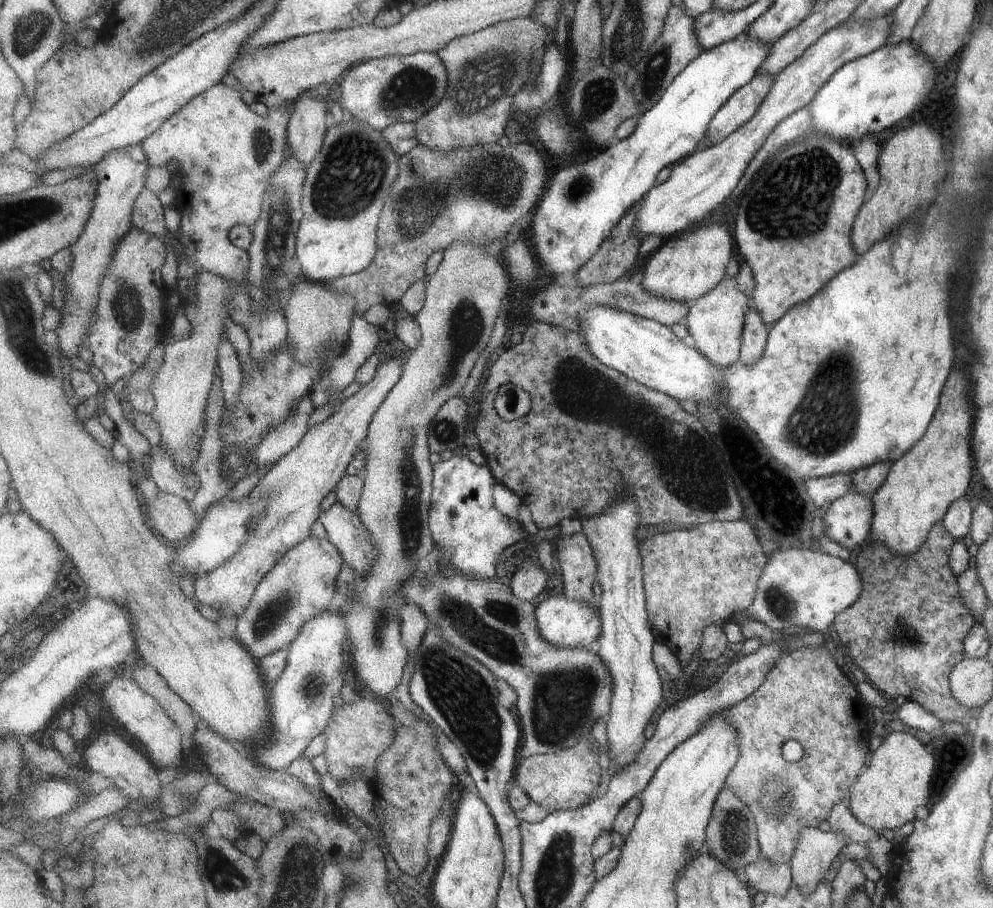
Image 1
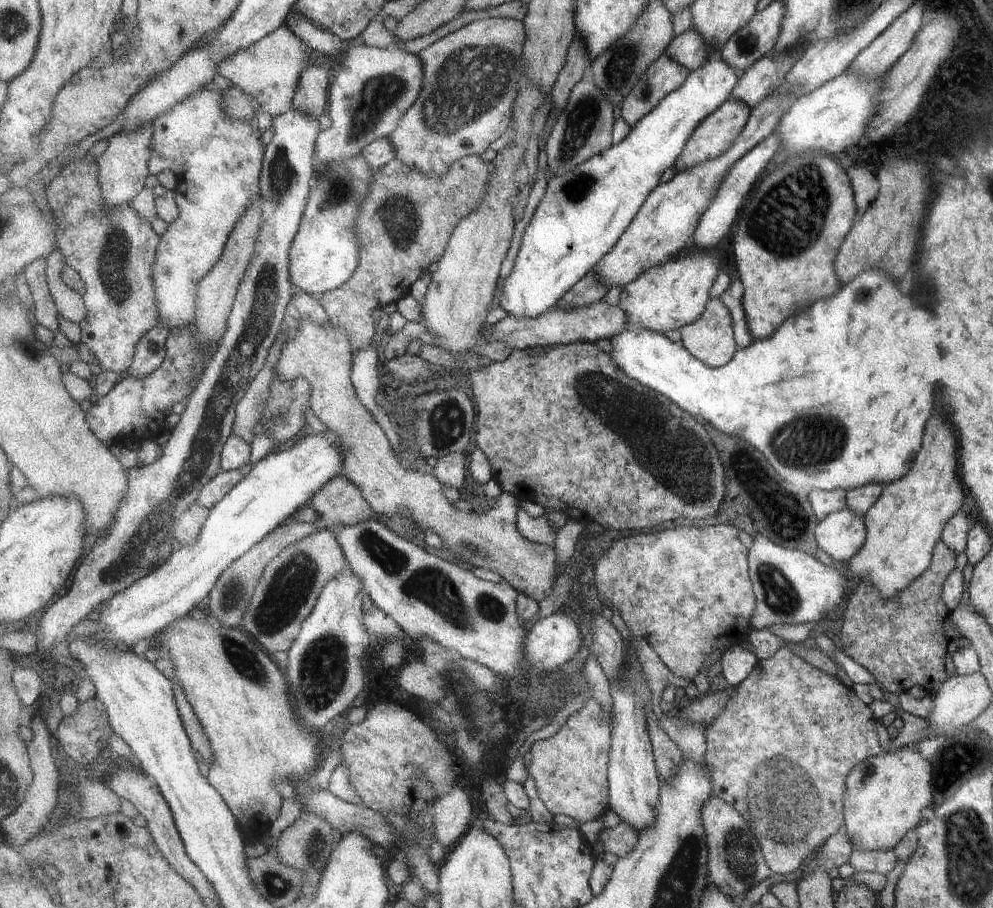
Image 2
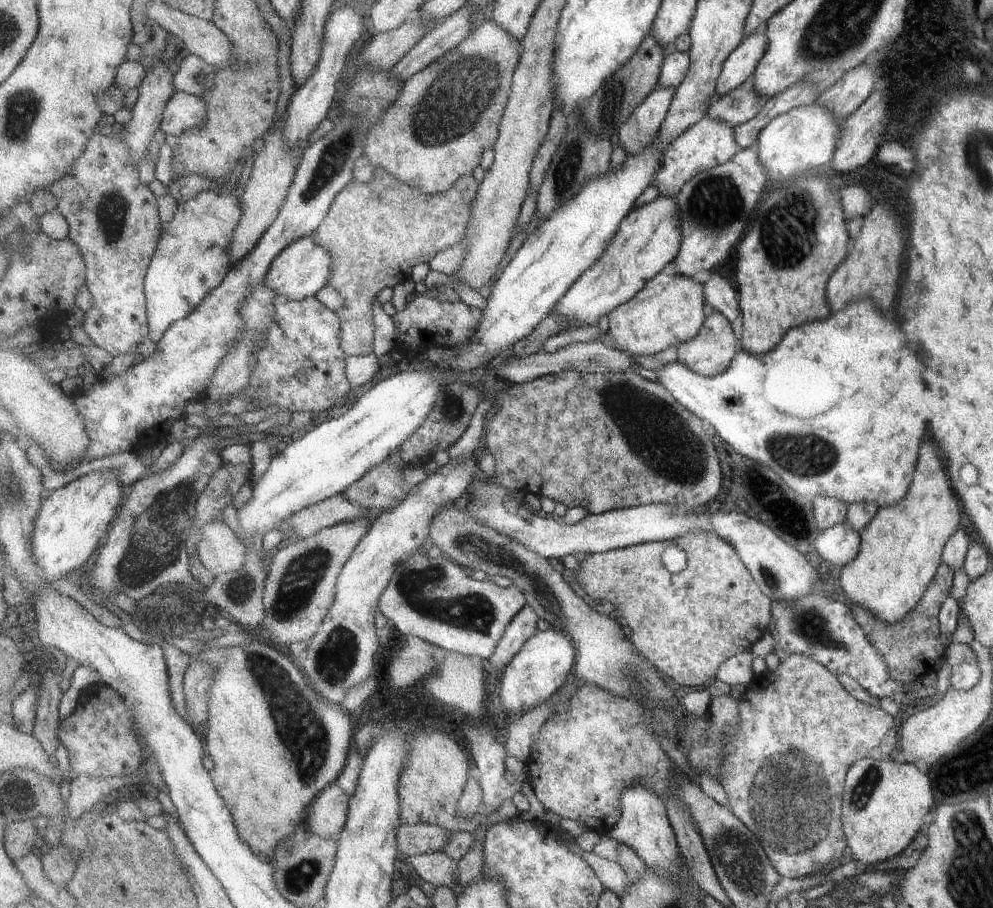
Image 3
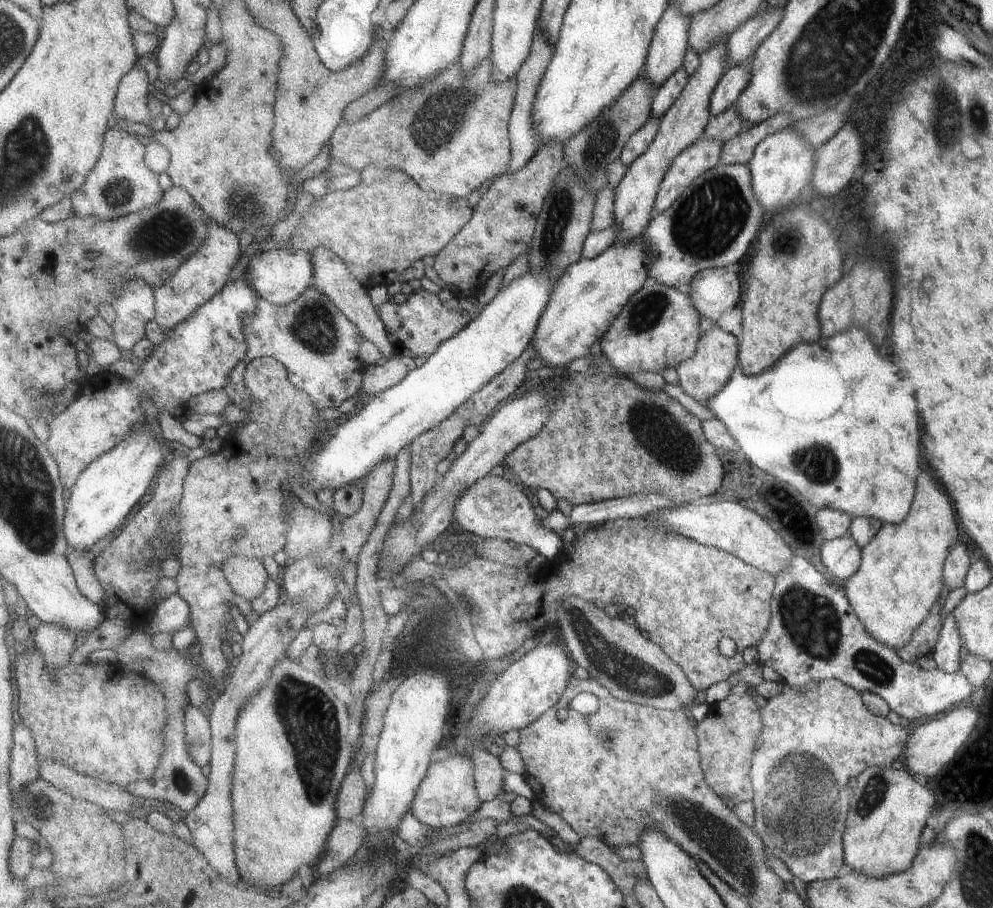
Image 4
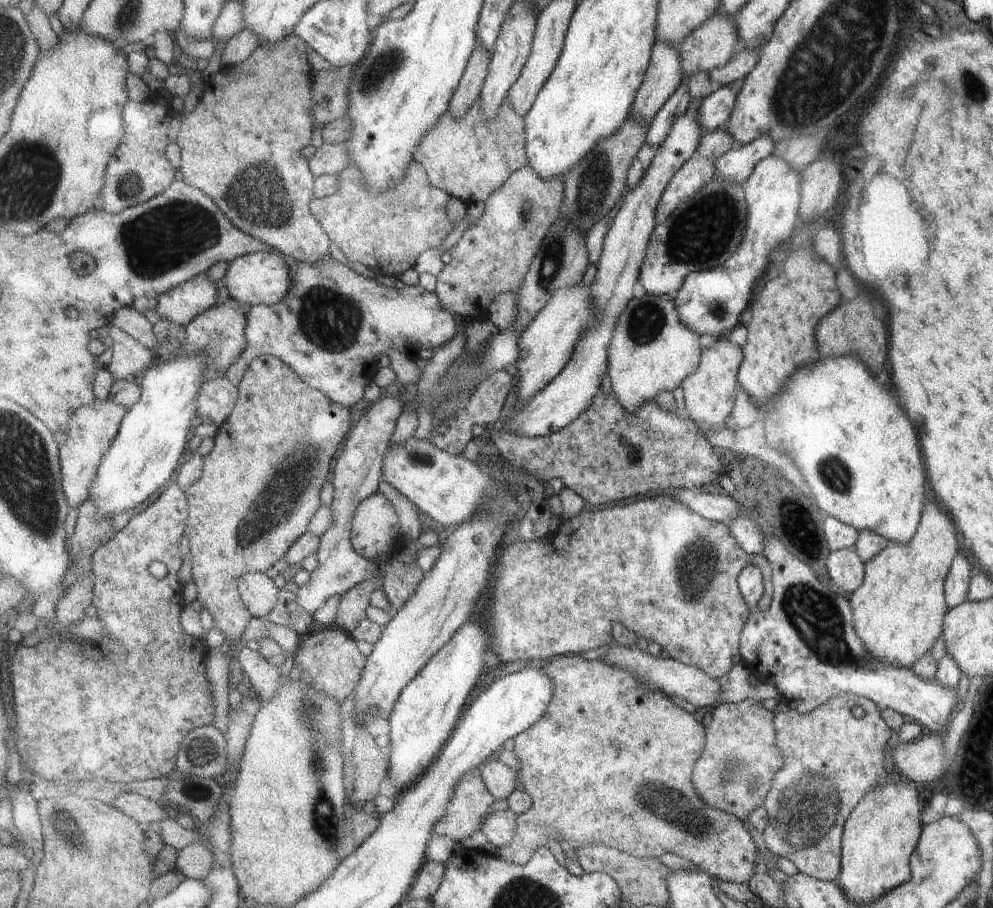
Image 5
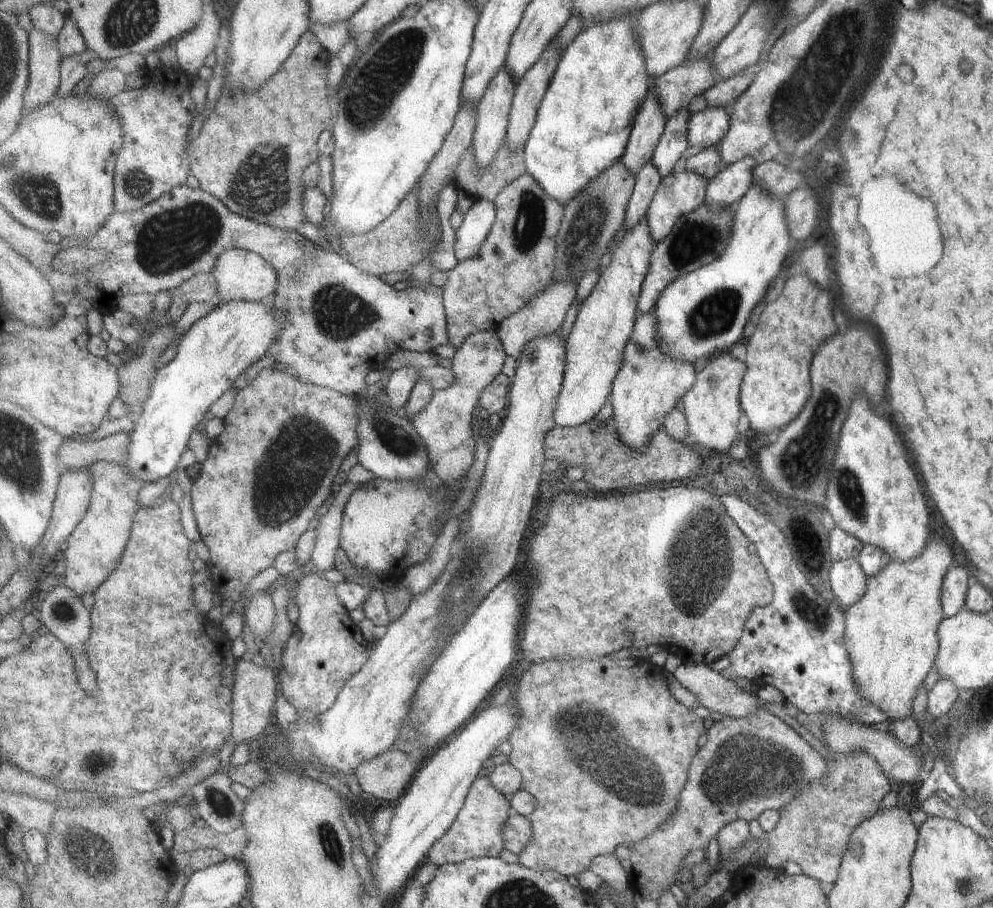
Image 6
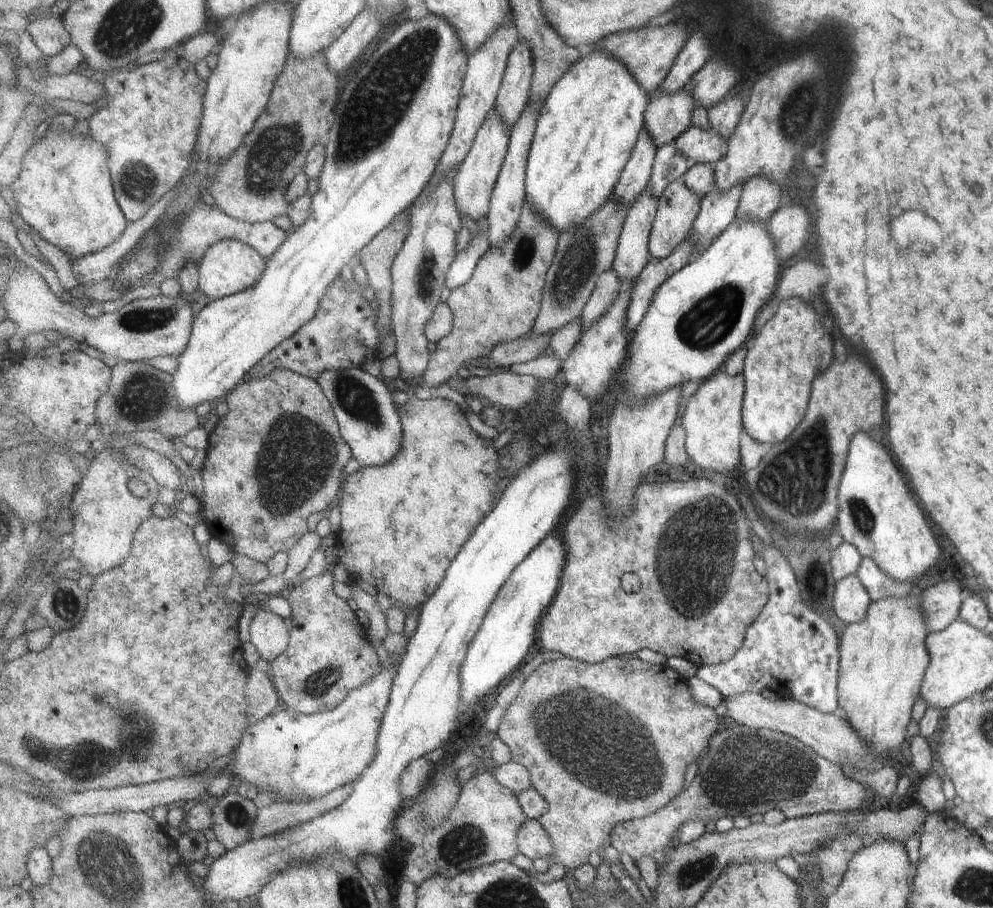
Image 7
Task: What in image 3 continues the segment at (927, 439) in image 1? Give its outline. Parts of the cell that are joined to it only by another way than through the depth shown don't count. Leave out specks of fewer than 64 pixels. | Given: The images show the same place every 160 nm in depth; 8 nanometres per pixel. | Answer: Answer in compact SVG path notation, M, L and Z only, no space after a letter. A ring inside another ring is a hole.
M923 442L919 446L915 472L906 495L898 503L877 509L869 524L858 534L860 536L858 555L839 570L839 584L845 596L855 607L865 609L884 625L891 626L899 622L905 614L917 606L939 566L943 545L959 526L961 512L935 452L937 450L929 442Z

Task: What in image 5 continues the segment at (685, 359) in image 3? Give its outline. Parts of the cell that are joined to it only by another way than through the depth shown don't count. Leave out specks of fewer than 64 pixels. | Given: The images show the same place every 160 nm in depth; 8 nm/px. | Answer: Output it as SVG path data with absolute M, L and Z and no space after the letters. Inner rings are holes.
M727 338L717 339L709 348L703 350L699 368L688 376L682 384L685 398L685 413L695 421L699 428L712 427L721 429L738 400L738 374L740 373L743 354L741 347L735 346Z

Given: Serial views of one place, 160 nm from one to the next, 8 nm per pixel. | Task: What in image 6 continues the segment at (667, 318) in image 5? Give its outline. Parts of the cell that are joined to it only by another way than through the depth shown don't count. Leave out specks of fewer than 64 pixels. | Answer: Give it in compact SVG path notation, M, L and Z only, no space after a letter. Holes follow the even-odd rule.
M641 313L625 349L624 365L612 386L612 417L622 442L632 451L644 453L650 449L651 439L663 426L668 414L677 402L687 394L697 382L698 373L693 363L684 363L671 358L660 348L659 323L656 314Z

